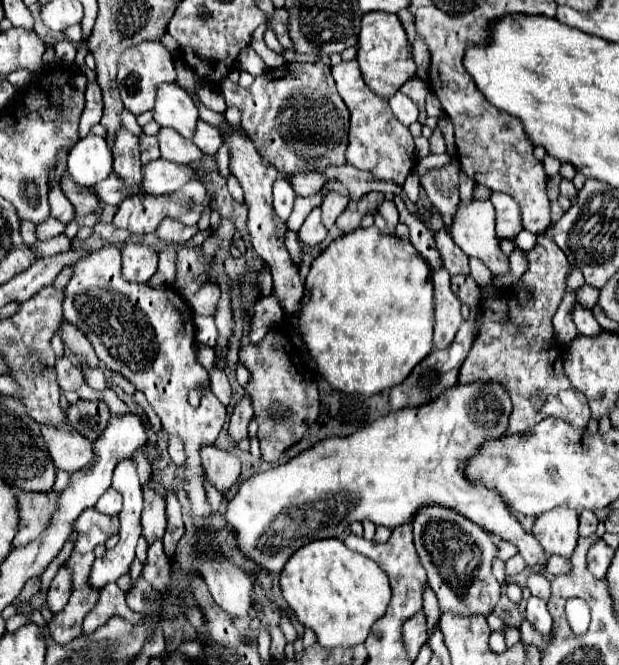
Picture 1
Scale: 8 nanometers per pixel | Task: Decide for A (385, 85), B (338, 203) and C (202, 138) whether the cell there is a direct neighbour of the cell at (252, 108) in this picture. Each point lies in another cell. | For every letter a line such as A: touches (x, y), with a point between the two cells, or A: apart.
A: apart
B: apart
C: apart

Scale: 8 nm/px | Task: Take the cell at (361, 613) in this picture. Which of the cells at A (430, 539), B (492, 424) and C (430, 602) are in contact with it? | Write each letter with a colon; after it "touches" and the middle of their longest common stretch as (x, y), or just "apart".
A: apart
B: touches (308, 543)
C: apart

